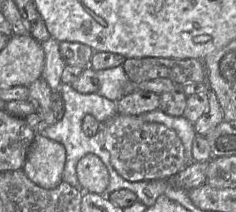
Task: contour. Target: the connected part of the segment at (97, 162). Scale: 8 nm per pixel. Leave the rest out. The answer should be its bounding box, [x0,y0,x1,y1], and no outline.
[76,154,110,195]

